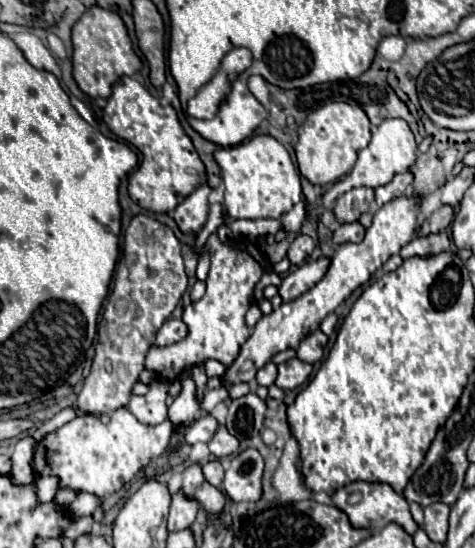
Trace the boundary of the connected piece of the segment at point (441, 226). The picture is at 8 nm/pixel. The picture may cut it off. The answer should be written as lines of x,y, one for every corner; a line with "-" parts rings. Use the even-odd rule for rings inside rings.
444,204
424,220
424,224
420,226
420,236
426,236
430,232
442,232
452,224
452,220
454,220
454,206

